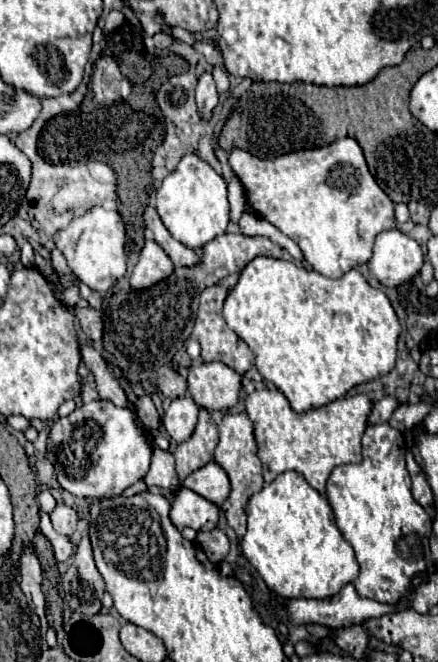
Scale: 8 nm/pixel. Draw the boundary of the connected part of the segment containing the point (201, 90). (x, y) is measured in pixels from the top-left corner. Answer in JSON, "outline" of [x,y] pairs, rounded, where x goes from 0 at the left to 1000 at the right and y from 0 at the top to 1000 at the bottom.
{"outline":[[[463,109],[450,121],[450,160],[454,169],[477,178],[482,166],[495,160],[495,133],[491,133],[491,121],[482,115],[482,109]]]}

